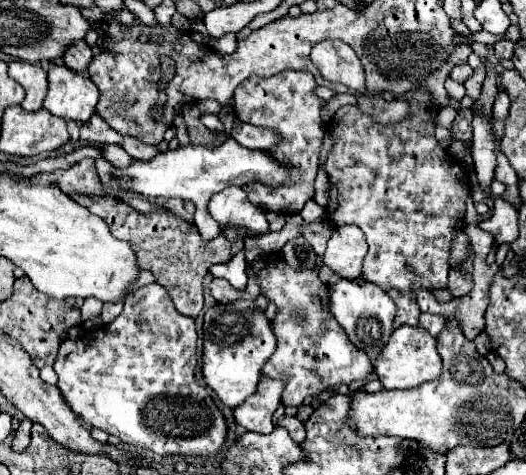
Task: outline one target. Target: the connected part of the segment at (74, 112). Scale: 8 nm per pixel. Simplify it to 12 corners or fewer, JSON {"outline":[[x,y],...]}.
{"outline":[[49,64],[43,106],[87,122],[99,90],[89,76]]}

